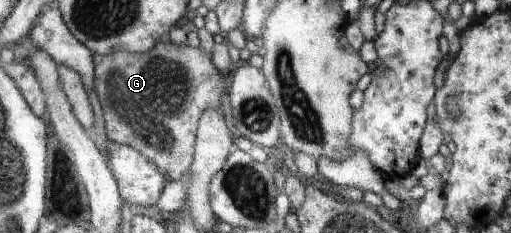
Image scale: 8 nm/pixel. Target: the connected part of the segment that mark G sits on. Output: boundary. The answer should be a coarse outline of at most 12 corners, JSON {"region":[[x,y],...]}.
{"region":[[199,48],[94,54],[106,137],[180,180],[225,80]]}

